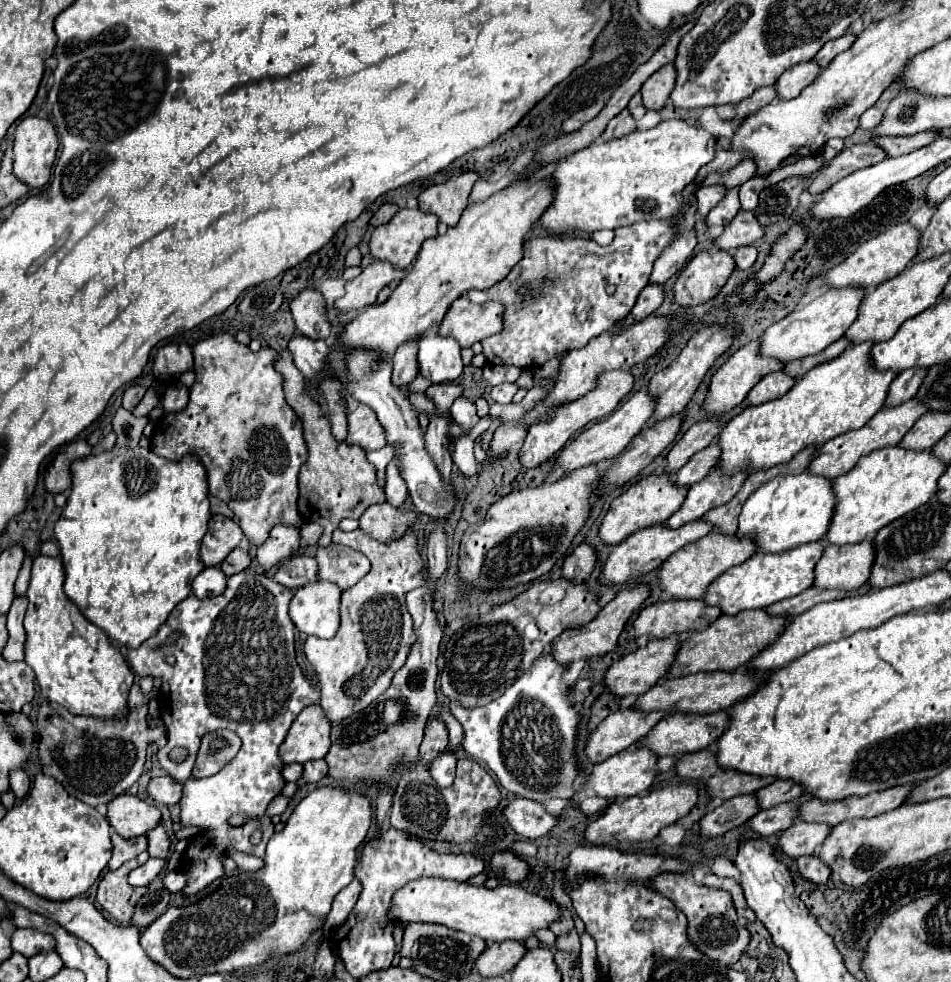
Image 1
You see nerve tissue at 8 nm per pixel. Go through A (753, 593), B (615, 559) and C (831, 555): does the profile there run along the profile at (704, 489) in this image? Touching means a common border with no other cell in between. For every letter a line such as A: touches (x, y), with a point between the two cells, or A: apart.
A: apart
B: touches (683, 524)
C: apart

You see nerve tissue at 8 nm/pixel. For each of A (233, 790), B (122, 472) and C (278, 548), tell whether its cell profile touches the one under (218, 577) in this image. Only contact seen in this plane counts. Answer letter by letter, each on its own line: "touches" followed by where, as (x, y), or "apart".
A: touches (212, 595)
B: touches (194, 578)
C: apart

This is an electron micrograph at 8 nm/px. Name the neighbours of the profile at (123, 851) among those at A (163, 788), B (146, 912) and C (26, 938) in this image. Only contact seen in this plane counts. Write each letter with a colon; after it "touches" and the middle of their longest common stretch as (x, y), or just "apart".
A: apart
B: apart
C: apart

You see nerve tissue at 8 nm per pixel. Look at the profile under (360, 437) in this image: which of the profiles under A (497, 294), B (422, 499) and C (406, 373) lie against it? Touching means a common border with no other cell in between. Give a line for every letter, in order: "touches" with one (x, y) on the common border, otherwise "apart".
A: apart
B: touches (377, 419)
C: apart

